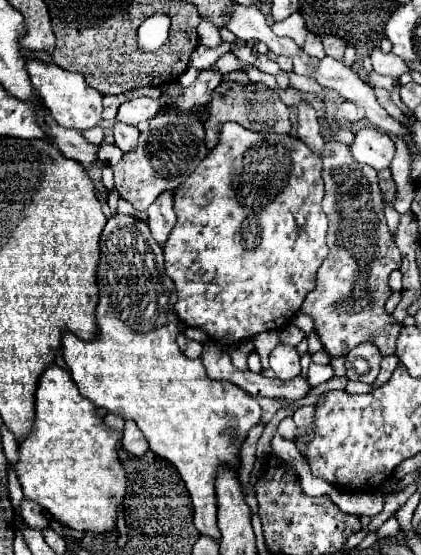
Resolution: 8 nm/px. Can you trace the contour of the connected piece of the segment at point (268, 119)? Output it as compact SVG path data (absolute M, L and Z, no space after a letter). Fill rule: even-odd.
M223 80L223 84L219 84L219 88L215 90L213 100L209 102L209 118L205 122L205 132L207 132L207 146L215 148L219 142L219 132L221 126L225 122L237 122L249 130L255 132L281 132L281 134L289 134L291 130L291 122L289 122L289 108L285 104L281 104L277 94L265 94L265 88L259 90L259 86L253 84L251 86L241 86L233 80ZM255 102L267 102L267 104L255 104ZM271 102L271 104L269 104Z

